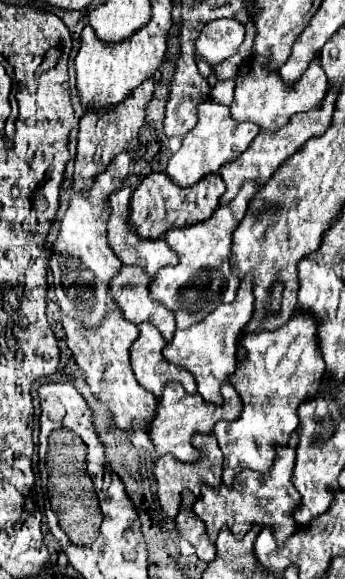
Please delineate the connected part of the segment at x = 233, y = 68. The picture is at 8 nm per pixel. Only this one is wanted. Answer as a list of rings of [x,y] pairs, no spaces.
[[[239,51],[235,53],[235,55],[231,55],[229,59],[225,59],[225,61],[221,61],[221,63],[217,63],[217,65],[213,65],[213,73],[215,73],[215,77],[219,79],[219,81],[227,81],[227,79],[235,79],[237,77],[237,73],[239,73],[239,67],[243,65],[243,57],[239,55]]]

